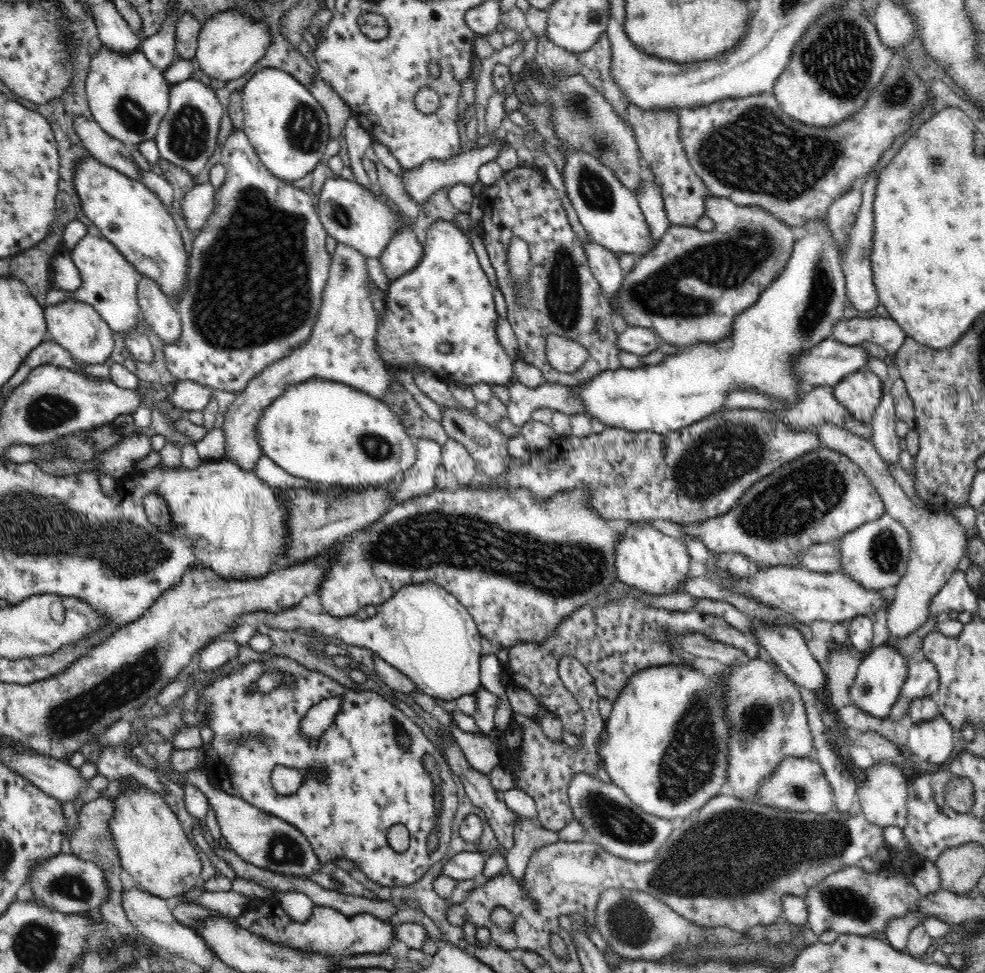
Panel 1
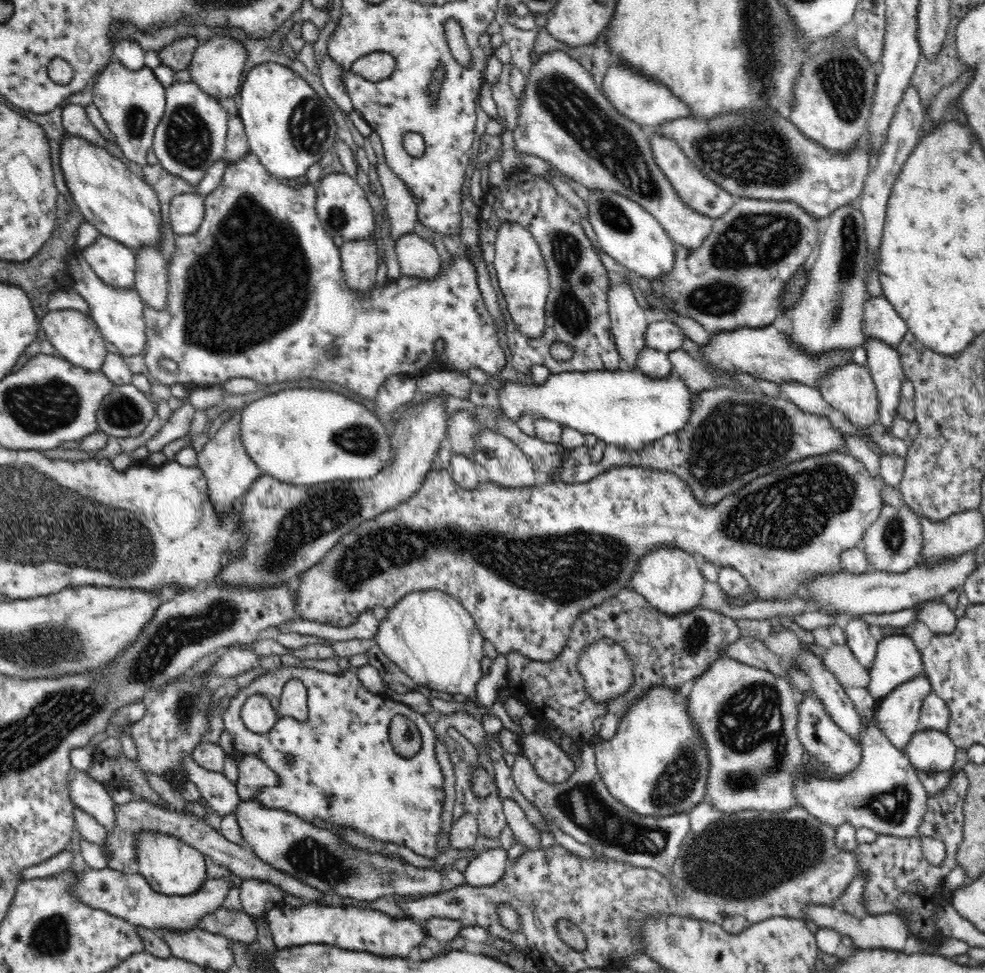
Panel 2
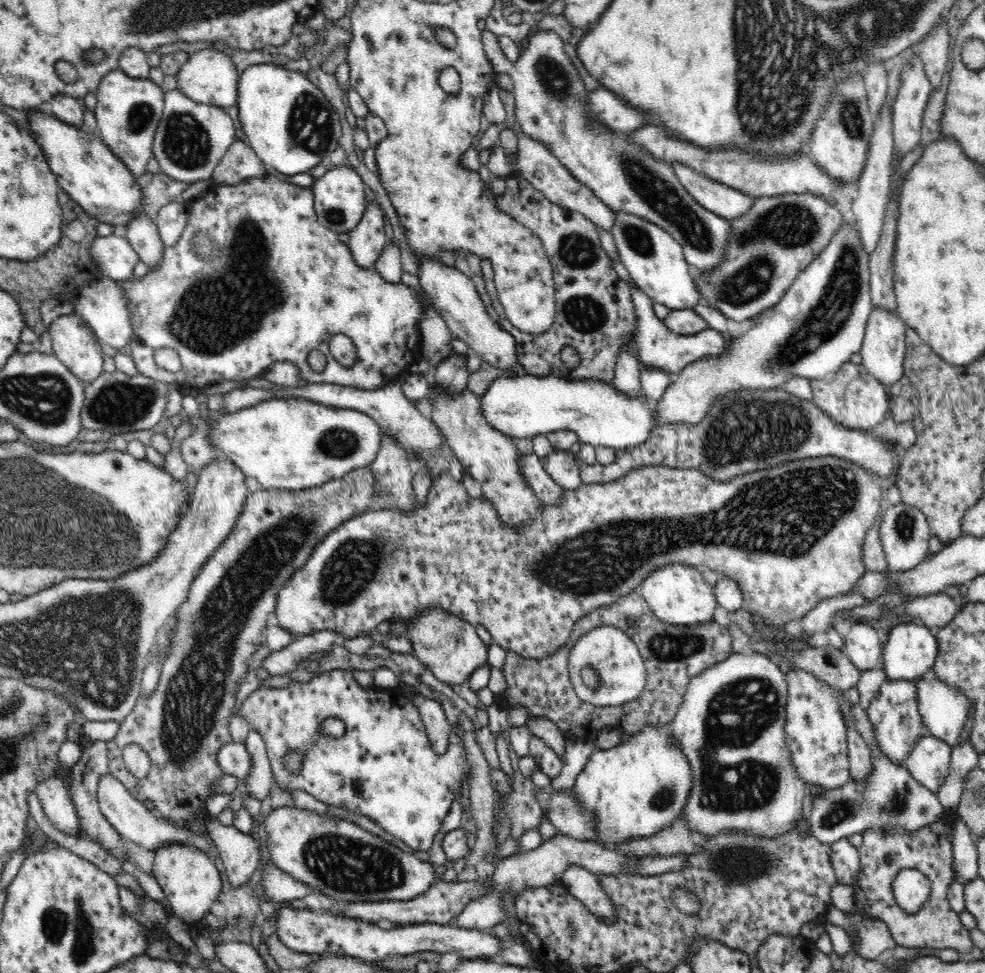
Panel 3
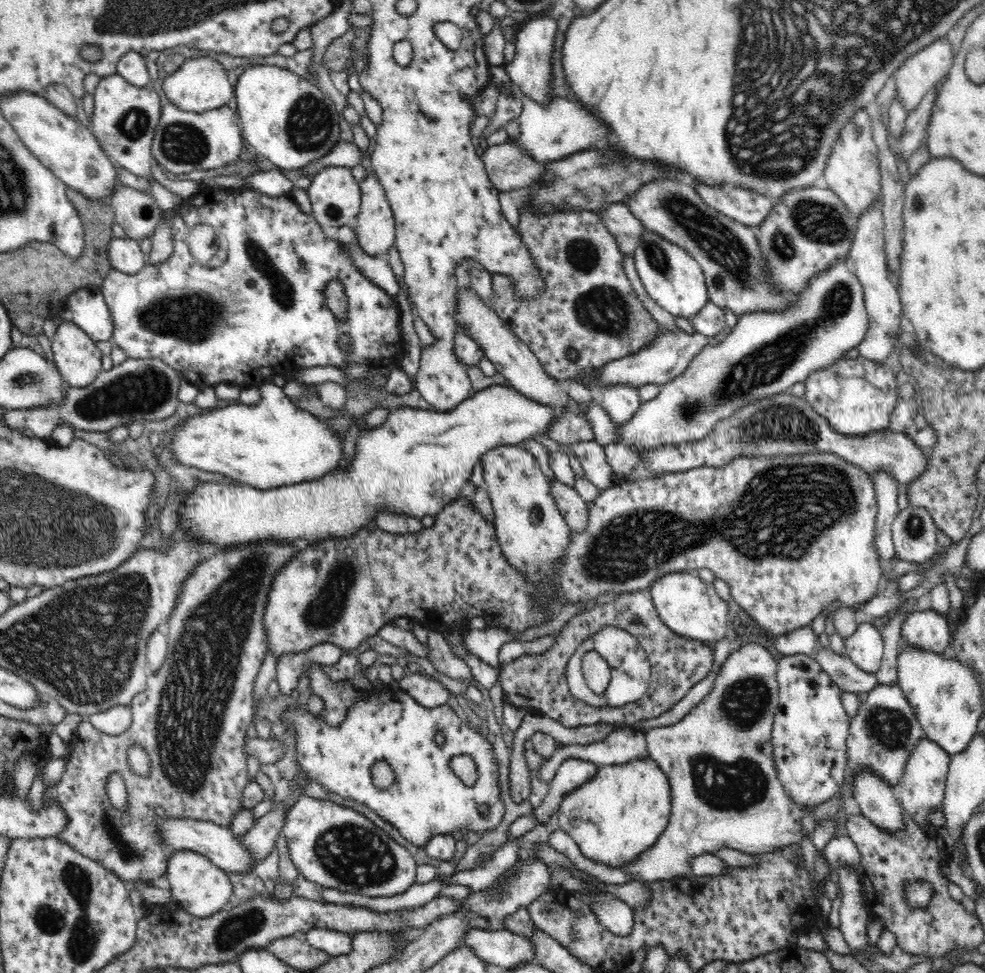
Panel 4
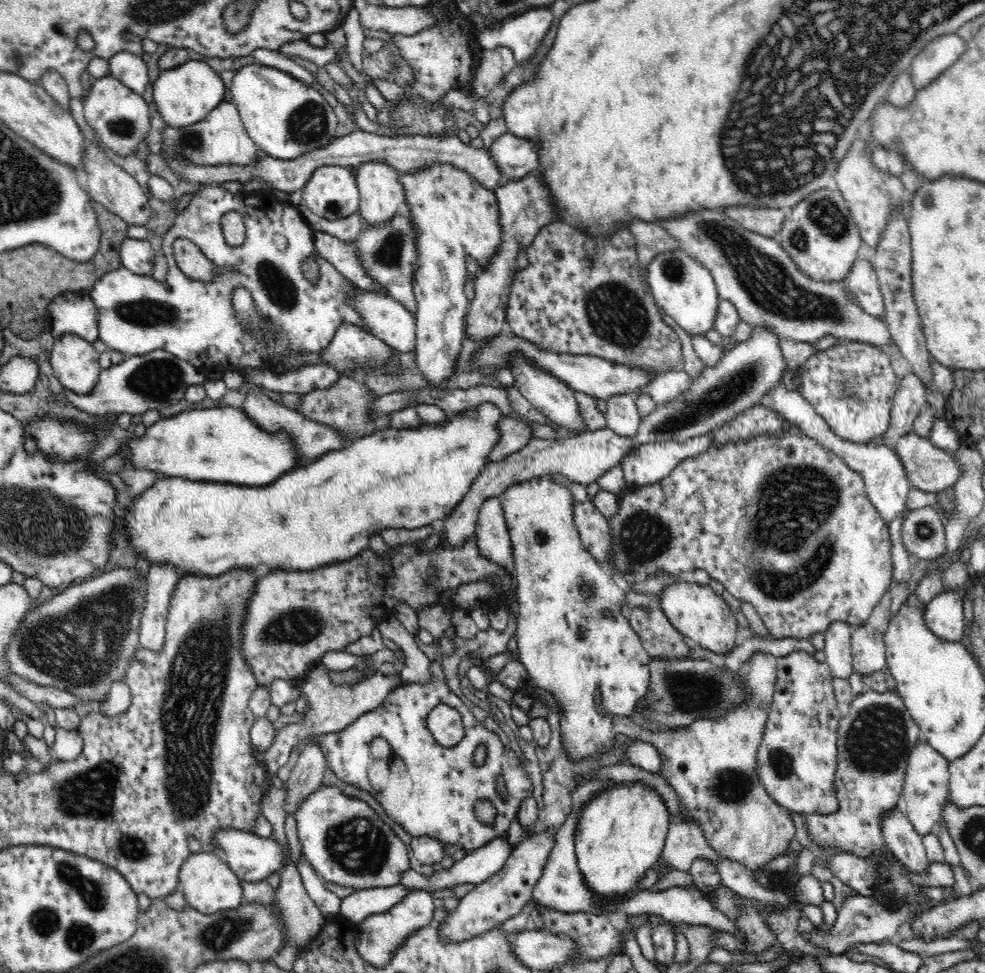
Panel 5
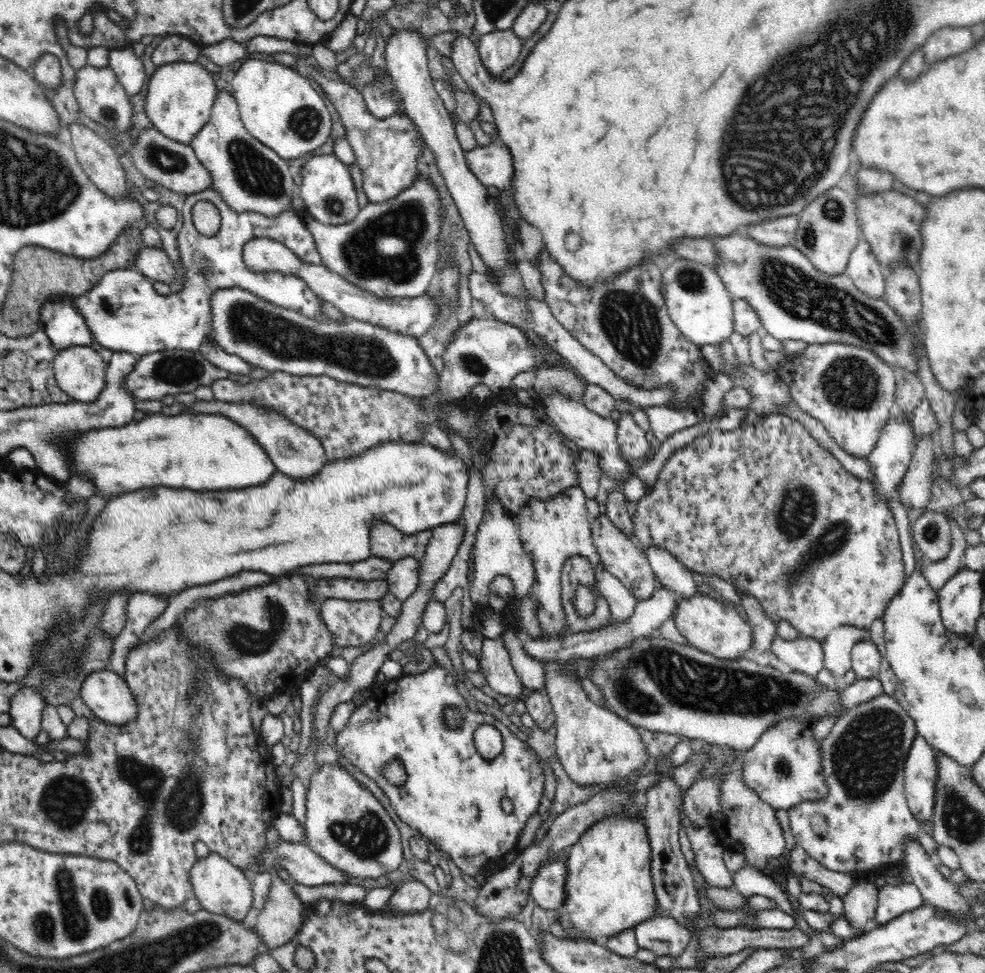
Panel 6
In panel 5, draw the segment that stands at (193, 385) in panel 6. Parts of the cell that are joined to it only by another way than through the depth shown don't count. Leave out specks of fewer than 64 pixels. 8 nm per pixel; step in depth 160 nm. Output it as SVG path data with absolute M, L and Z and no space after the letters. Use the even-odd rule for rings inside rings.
M156 350L141 356L132 356L126 362L102 369L96 386L88 394L76 394L67 388L50 396L48 401L70 405L100 420L116 417L125 412L144 414L147 410L161 410L185 398L185 390L192 384L200 384L208 378L198 373L194 365L174 358L168 352Z

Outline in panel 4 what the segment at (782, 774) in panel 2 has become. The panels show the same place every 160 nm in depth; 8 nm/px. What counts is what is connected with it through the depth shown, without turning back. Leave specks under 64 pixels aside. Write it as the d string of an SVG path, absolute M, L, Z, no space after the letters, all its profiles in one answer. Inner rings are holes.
M747 643L742 645L739 649L731 652L727 656L725 662L720 665L714 682L710 686L710 693L704 698L696 707L693 707L685 717L677 724L672 726L662 726L660 728L652 728L645 732L645 739L647 742L647 749L649 756L658 763L667 774L669 783L671 784L671 813L669 816L668 826L662 832L662 835L656 839L656 842L638 854L636 860L626 862L622 866L618 866L620 871L624 871L626 875L630 875L632 880L648 883L650 881L662 881L666 878L678 878L678 876L687 876L690 863L688 860L700 854L712 853L718 848L733 848L741 850L748 854L764 854L772 852L772 850L780 849L786 846L797 847L802 838L802 818L805 816L805 808L800 806L794 799L786 792L782 781L778 778L776 771L776 761L774 761L772 732L774 717L780 708L780 691L777 679L777 660L772 657L772 653L767 648L759 643ZM518 858L494 884L472 891L466 896L462 906L470 916L484 918L487 921L485 928L488 930L500 930L506 928L504 921L508 916L512 916L520 907L527 907L541 894L550 892L550 884L551 868L544 861L540 858Z

